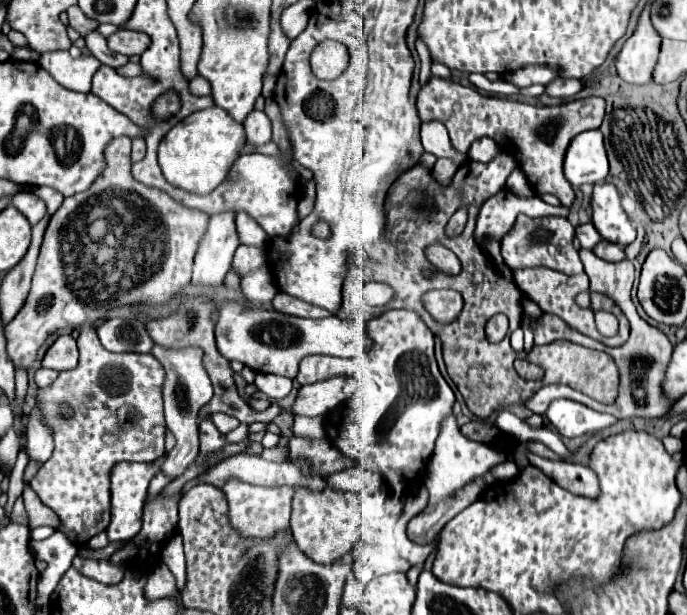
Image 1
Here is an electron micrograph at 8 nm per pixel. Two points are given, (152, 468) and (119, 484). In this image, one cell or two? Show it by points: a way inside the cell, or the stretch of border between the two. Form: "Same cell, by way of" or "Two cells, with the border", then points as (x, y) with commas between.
Same cell, by way of (116, 480)

